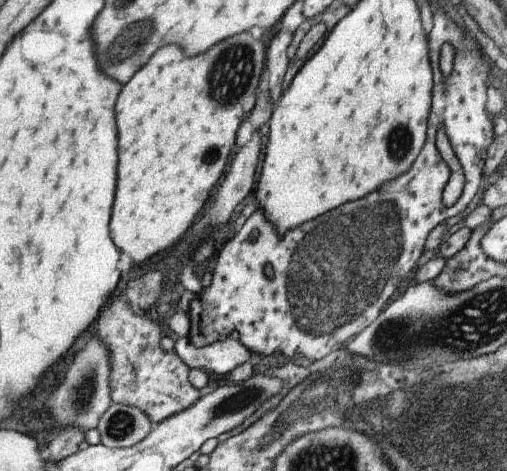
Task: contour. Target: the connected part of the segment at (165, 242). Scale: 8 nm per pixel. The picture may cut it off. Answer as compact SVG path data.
M240 33L234 35L232 39L224 39L218 45L214 45L212 49L208 49L206 53L200 53L196 57L188 57L182 47L178 45L166 45L161 47L152 57L141 67L128 83L125 83L120 89L120 97L116 103L116 123L118 123L118 155L120 155L120 165L118 165L118 187L116 187L116 201L114 201L114 209L112 209L112 221L110 221L110 233L112 239L116 243L116 247L127 253L133 263L142 263L144 259L156 255L159 251L168 249L178 243L180 239L190 230L188 227L194 226L196 215L202 211L204 203L210 197L210 191L216 187L216 183L220 181L222 169L228 169L228 159L232 158L236 147L234 139L236 139L236 131L240 127L240 123L244 119L244 107L242 103L246 99L252 99L258 93L258 82L265 67L266 45L260 40L256 41L250 33Z

